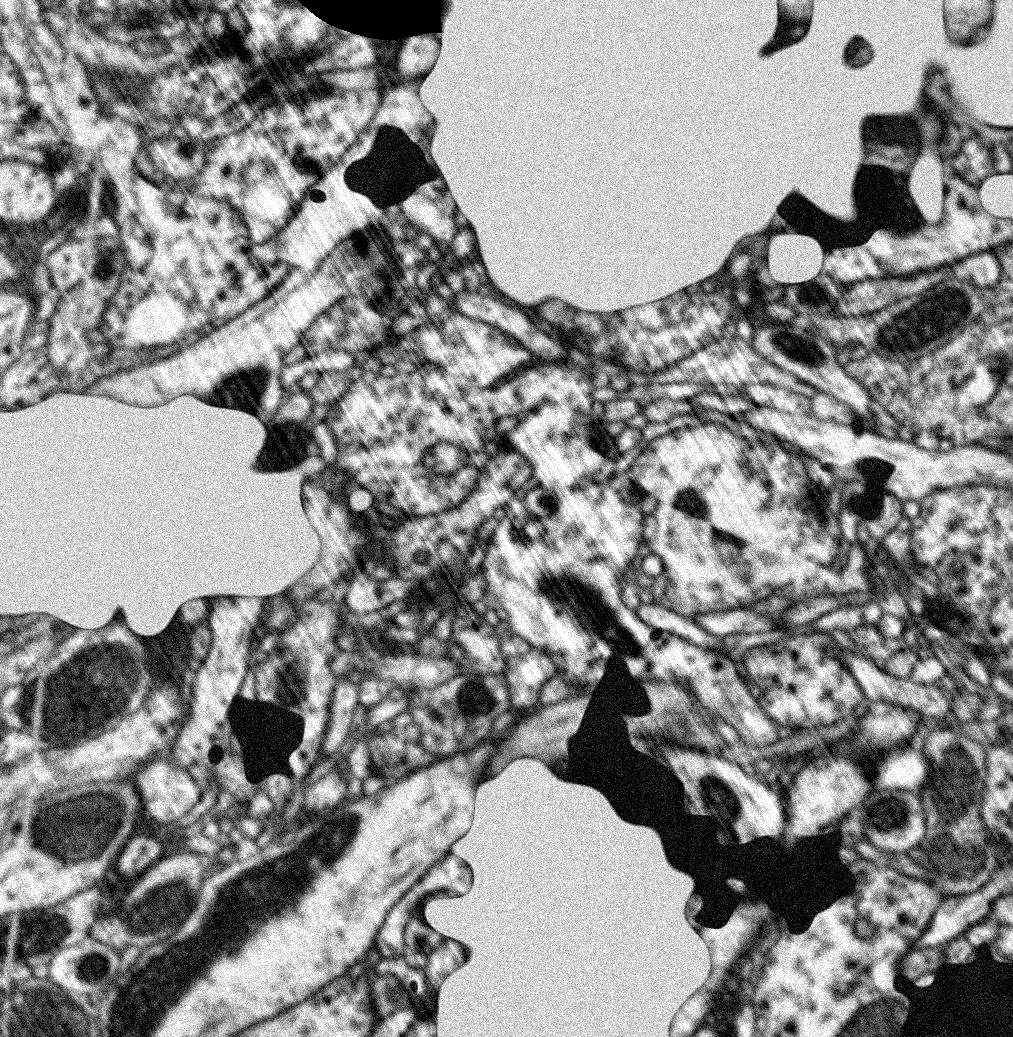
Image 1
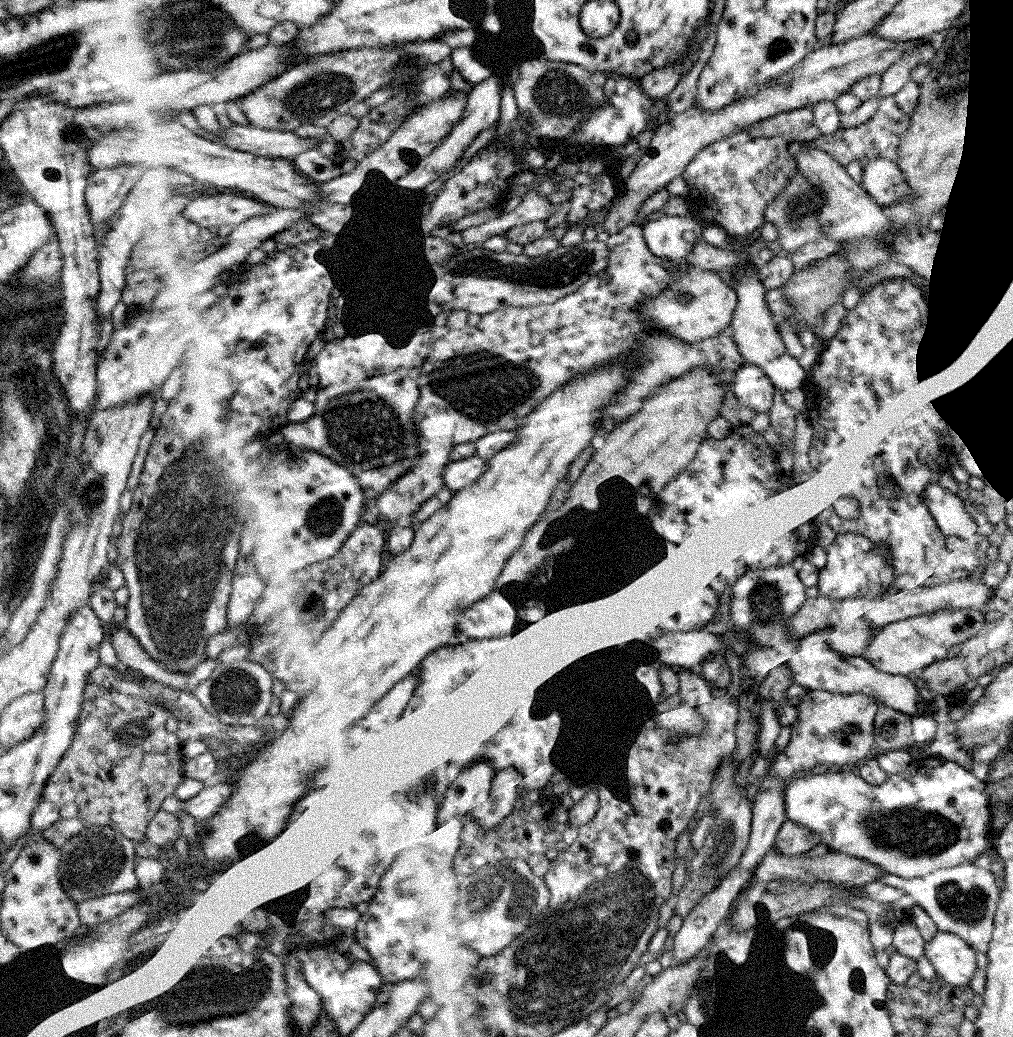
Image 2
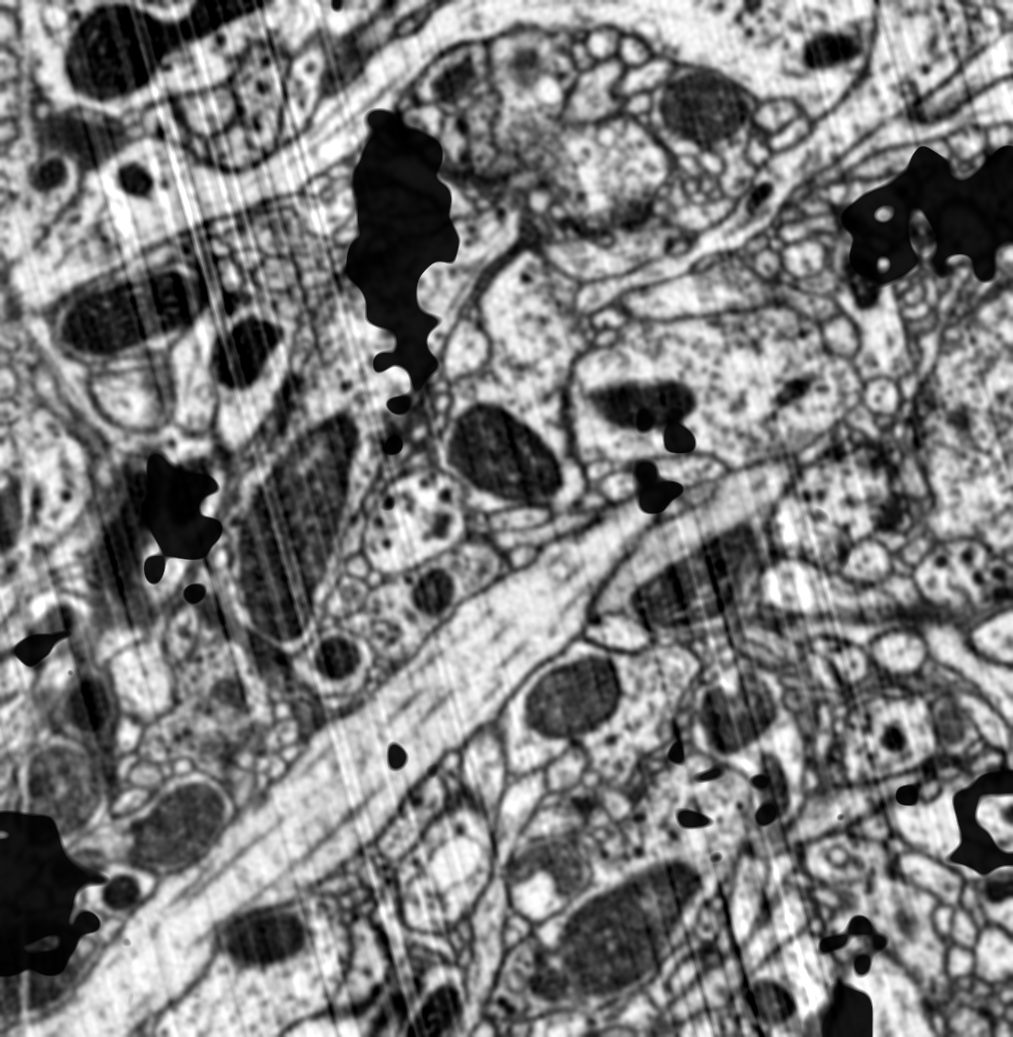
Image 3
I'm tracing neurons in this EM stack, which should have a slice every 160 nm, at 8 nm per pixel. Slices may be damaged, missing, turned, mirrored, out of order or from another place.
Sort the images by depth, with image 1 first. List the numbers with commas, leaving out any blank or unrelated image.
1, 3, 2

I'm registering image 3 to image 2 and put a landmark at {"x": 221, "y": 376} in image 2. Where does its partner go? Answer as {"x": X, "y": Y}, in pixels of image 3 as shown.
{"x": 359, "y": 380}

